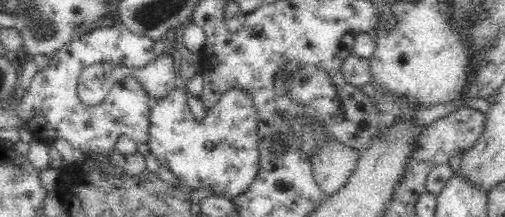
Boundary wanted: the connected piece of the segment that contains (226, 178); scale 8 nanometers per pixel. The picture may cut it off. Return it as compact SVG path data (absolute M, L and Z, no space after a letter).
M182 86L172 89L166 97L154 101L150 110L149 152L156 156L160 165L172 173L181 186L200 189L212 187L217 196L230 199L248 189L259 171L258 114L254 102L241 89L230 89L222 95L219 103L207 112L205 120L198 124L187 105L187 91Z

